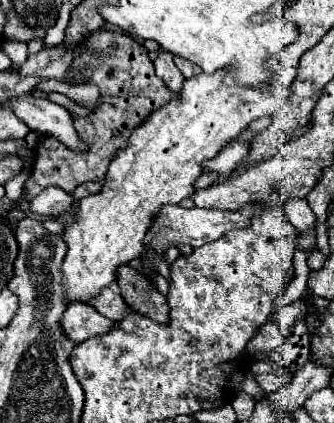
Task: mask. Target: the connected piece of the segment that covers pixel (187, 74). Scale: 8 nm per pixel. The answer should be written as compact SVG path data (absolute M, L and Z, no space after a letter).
M174 56L174 62L176 62L178 70L184 74L184 78L192 78L192 76L196 76L196 74L202 72L196 64L192 64L192 62L188 62L188 60L180 58L180 56Z

